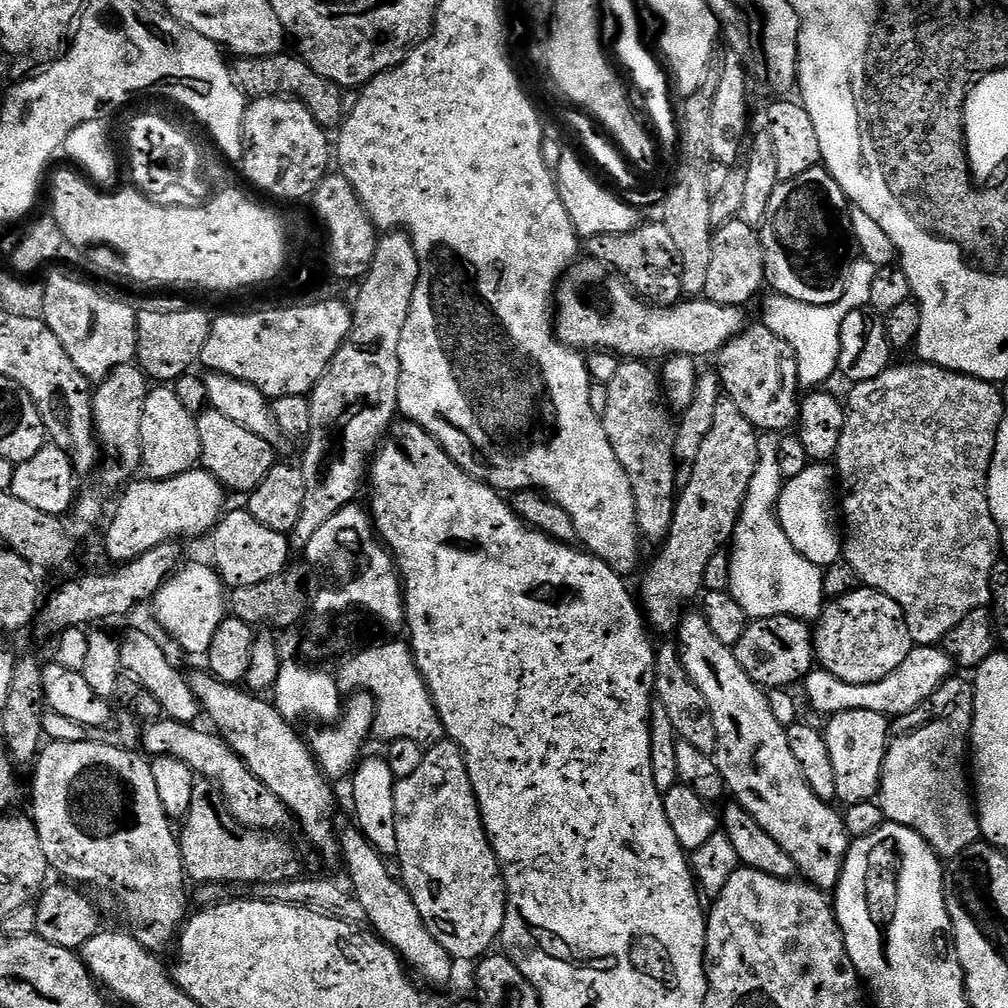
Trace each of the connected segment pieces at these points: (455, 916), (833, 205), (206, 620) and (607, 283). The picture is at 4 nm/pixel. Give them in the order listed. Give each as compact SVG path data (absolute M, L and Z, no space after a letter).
M447 738L427 749L419 770L397 783L396 825L399 875L414 906L418 906L418 914L422 914L422 920L434 938L438 938L438 942L442 942L444 949L452 955L453 961L479 961L491 949L488 947L501 939L508 913L508 890L504 887L500 863L484 829L478 798L464 761L464 750L455 740Z
M823 166L777 185L768 200L768 221L762 227L767 287L803 304L838 302L846 294L852 264L858 259L848 195Z
M207 563L187 564L173 572L172 577L156 591L156 620L176 639L182 651L204 658L214 642L218 626L226 618L226 585L215 567Z
M577 259L560 277L554 297L554 327L558 339L569 348L594 352L614 352L621 358L656 362L669 356L715 357L746 327L745 313L739 308L718 306L703 298L688 298L679 304L657 306L640 299L619 272L613 272L601 260Z

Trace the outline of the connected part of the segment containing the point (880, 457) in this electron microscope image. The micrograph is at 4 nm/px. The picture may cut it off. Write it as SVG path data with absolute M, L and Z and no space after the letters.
M911 362L901 368L889 366L878 378L867 380L861 384L852 384L848 400L846 396L846 415L840 445L834 457L834 471L838 477L838 488L844 491L842 500L842 524L846 529L846 539L842 544L842 556L847 564L854 566L861 585L873 588L886 598L894 598L906 618L908 633L913 645L939 645L974 610L988 608L992 599L992 572L1001 563L1002 545L1000 528L994 522L994 514L990 514L990 498L988 497L988 475L992 459L996 453L996 435L1000 423L1006 419L1004 412L1004 396L997 385L990 380L979 380L961 372L951 372L939 368L936 364Z

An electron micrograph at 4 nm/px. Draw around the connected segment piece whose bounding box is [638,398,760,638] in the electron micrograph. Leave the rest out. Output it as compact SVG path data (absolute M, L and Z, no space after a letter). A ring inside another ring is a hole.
M721 399L720 405L714 410L714 426L710 426L710 434L706 434L706 442L702 442L702 450L692 465L692 477L688 486L679 493L676 501L676 513L672 515L672 530L663 541L664 553L656 560L656 565L648 572L644 585L638 591L638 603L647 627L653 633L661 632L664 638L671 634L679 633L680 624L689 611L692 599L699 597L704 592L704 579L706 566L714 554L718 554L731 541L736 533L736 523L740 520L740 511L744 505L746 494L750 490L750 478L754 478L754 470L760 461L758 450L758 432L752 423L745 418L742 410L734 406L730 399Z

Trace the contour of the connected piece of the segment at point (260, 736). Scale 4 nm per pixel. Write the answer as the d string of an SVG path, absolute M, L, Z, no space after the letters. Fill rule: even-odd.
M211 672L191 673L188 685L194 690L203 715L212 719L211 727L246 762L258 779L288 807L295 823L316 848L328 856L338 852L338 832L332 829L332 788L327 776L320 770L320 763L312 754L309 741L295 732L293 721L279 713L274 703L243 687L224 684ZM332 787L332 788L331 788Z

